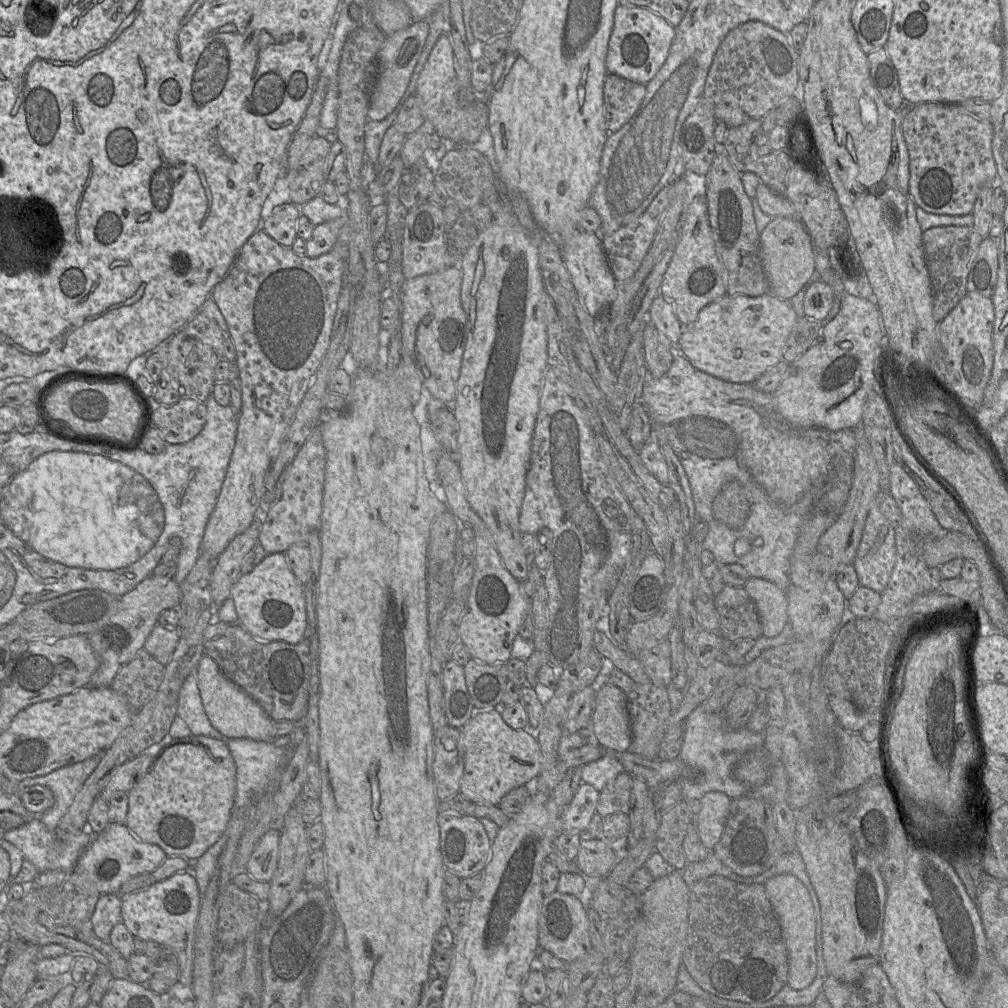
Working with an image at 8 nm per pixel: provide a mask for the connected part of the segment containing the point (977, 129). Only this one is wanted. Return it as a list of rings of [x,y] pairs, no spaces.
[[[920,103],[903,117],[902,133],[909,154],[909,192],[916,206],[939,215],[971,214],[980,188],[997,184],[992,154],[993,127],[966,113],[957,104]]]

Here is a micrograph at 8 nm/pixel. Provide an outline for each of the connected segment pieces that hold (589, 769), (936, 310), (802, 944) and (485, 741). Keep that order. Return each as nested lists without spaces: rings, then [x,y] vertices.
[[[609,751],[600,759],[579,767],[579,776],[583,783],[592,785],[601,792],[615,777],[624,772],[624,767],[618,758]]]
[[[937,226],[922,232],[923,251],[932,287],[932,315],[937,323],[968,293],[970,265],[982,240],[983,237],[973,226]]]
[[[779,874],[765,883],[771,906],[779,920],[788,952],[789,970],[787,985],[801,990],[808,987],[817,974],[816,917],[813,903],[804,884],[792,874]]]
[[[501,707],[474,709],[472,718],[461,728],[464,745],[464,772],[459,793],[475,804],[499,806],[502,798],[514,788],[530,785],[541,771],[542,754],[539,743],[526,730],[514,730],[501,716]]]

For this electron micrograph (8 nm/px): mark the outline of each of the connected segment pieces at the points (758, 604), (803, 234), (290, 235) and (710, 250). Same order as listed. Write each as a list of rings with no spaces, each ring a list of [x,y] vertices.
[[[749,577],[743,588],[754,602],[761,635],[777,636],[788,623],[786,592],[769,580],[755,577]]]
[[[772,218],[759,234],[762,267],[769,282],[769,293],[790,300],[812,279],[815,269],[814,244],[800,219]]]
[[[294,203],[281,204],[272,209],[259,229],[264,230],[277,243],[291,247],[297,238],[297,222],[301,215],[300,208]]]
[[[706,196],[695,197],[681,215],[673,256],[663,275],[660,295],[669,300],[682,326],[696,321],[699,312],[727,293],[727,271],[717,253]]]

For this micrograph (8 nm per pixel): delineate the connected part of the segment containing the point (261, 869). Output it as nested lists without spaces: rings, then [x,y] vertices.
[[[268,830],[260,839],[246,865],[246,872],[258,881],[270,882],[277,868],[280,831]]]

